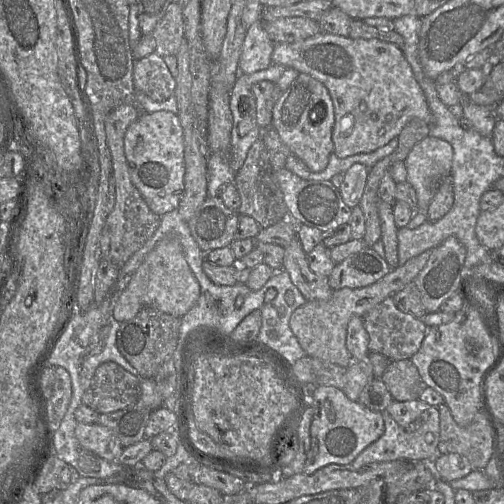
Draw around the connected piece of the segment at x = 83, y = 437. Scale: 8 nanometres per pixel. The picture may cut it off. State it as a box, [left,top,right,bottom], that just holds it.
[75,423,124,461]

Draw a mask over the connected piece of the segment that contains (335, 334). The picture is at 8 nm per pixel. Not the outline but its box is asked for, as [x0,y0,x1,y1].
[289,250,432,367]

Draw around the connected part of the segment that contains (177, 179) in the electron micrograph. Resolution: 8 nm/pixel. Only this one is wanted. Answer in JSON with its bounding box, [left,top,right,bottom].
[124,110,185,216]

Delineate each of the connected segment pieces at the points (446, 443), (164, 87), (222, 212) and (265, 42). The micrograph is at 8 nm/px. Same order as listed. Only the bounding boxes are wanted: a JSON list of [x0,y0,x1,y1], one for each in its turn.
[[438,403,493,471],[133,52,176,101],[187,197,238,253],[238,19,274,74]]

